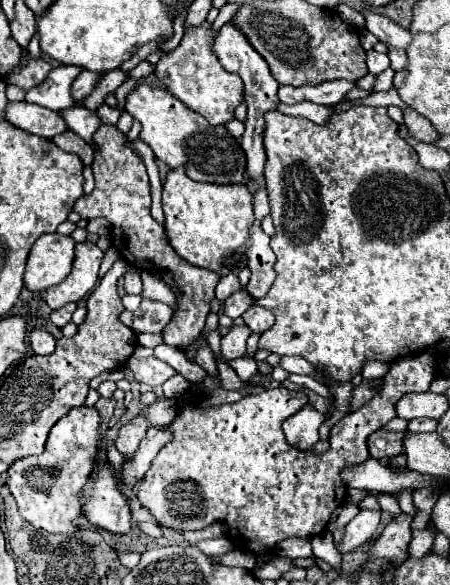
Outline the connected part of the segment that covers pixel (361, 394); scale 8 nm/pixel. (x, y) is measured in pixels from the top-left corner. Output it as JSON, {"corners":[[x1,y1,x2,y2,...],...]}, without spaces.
{"corners":[[364,380,358,388,354,388,354,398,352,398,352,404,350,404,350,410,356,410,360,408,362,404,366,404,378,390,372,390,370,388,370,380]]}

